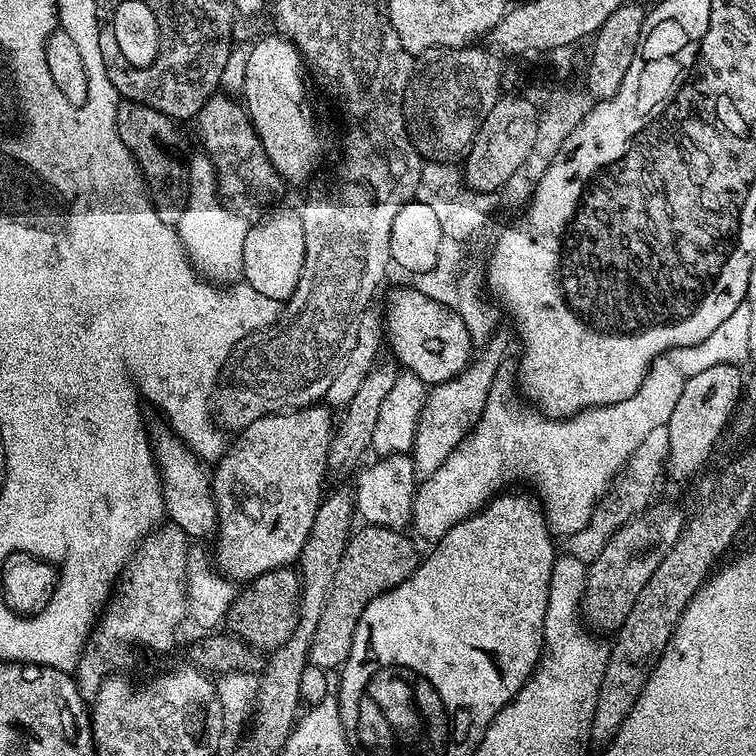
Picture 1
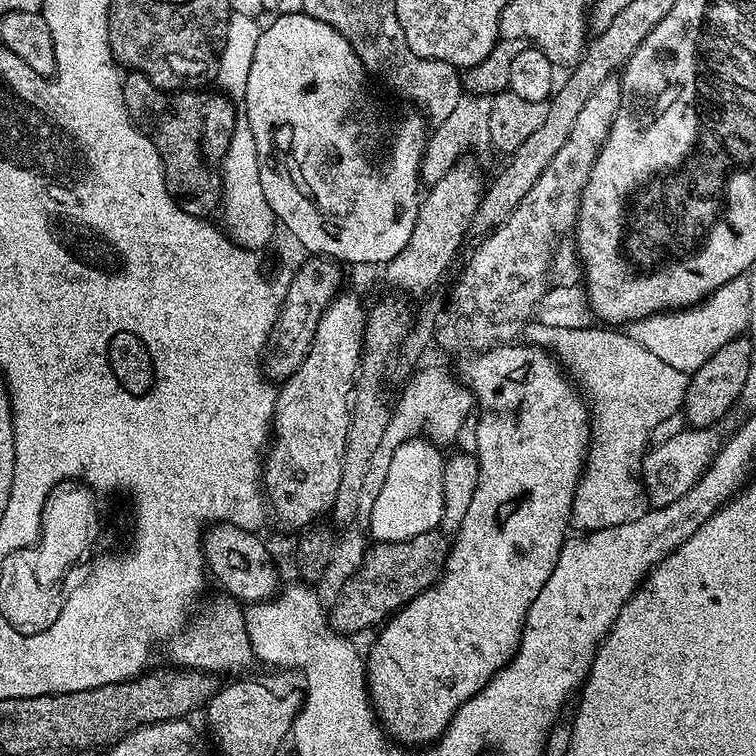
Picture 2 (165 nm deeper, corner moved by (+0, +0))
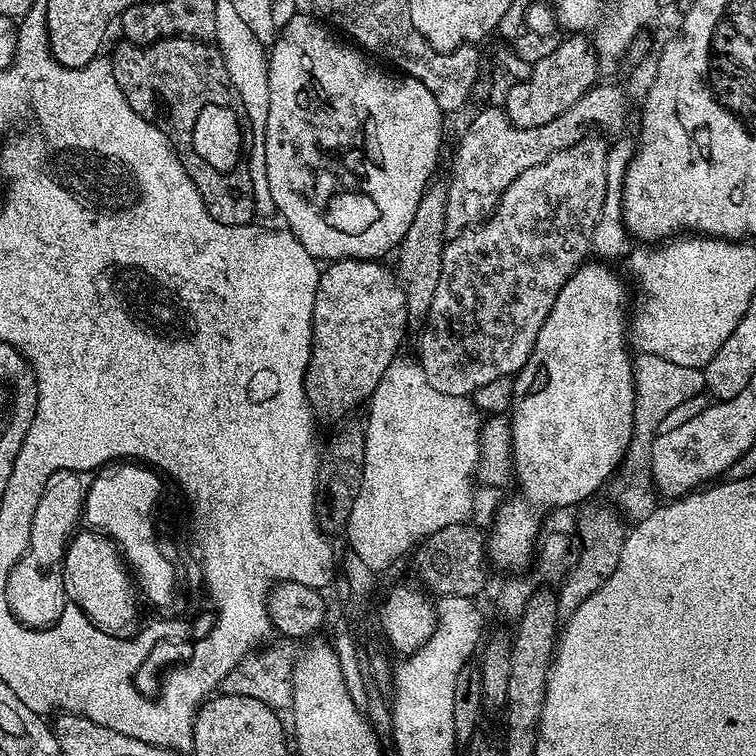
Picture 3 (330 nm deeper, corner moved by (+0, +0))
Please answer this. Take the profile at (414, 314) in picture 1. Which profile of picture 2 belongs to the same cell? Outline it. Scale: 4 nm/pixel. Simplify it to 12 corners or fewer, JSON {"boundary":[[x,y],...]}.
{"boundary":[[547,348],[469,355],[478,482],[444,573],[366,652],[440,739],[554,574],[590,409]]}

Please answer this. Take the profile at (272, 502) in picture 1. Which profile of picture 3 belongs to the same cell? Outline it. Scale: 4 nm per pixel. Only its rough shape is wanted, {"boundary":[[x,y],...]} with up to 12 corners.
{"boundary":[[379,259],[321,271],[304,389],[321,421],[371,397],[410,327]]}

